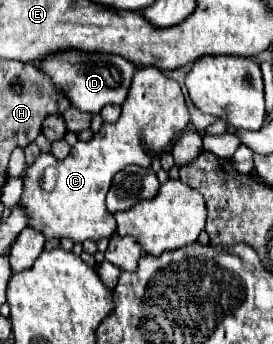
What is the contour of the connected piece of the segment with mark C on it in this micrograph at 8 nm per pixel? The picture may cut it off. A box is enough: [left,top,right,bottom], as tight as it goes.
[20,67,190,243]

